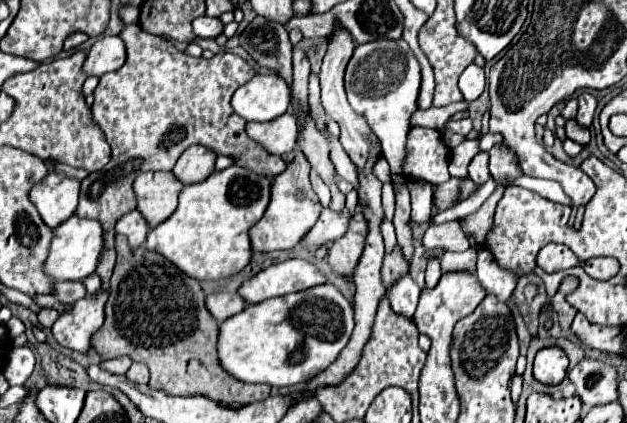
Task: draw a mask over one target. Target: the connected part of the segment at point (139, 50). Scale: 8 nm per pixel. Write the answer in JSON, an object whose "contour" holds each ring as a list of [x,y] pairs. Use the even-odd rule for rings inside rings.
{"contour":[[[136,22],[124,26],[120,38],[124,40],[126,50],[128,50],[126,64],[120,70],[116,70],[112,74],[104,74],[100,78],[100,84],[94,90],[94,104],[92,104],[92,118],[98,122],[100,130],[104,132],[110,148],[112,148],[112,158],[100,172],[88,174],[82,180],[80,204],[76,208],[78,218],[94,218],[102,224],[102,230],[104,230],[104,254],[100,254],[100,266],[96,266],[96,274],[104,282],[100,290],[108,290],[108,280],[112,276],[112,268],[116,262],[114,224],[122,214],[136,208],[132,182],[138,174],[148,172],[148,170],[172,170],[176,160],[180,158],[180,154],[192,144],[208,146],[216,154],[234,158],[234,164],[256,170],[258,174],[264,174],[264,176],[276,176],[276,174],[284,172],[284,168],[286,168],[286,162],[282,160],[282,156],[268,154],[260,144],[248,140],[248,136],[244,132],[246,120],[240,118],[230,106],[230,98],[236,92],[236,88],[240,88],[244,82],[248,82],[254,76],[252,66],[244,58],[228,54],[228,52],[224,52],[224,54],[218,52],[210,60],[192,58],[184,52],[178,52],[166,38],[144,32]]]}

